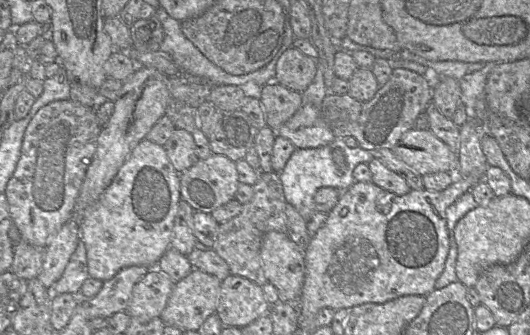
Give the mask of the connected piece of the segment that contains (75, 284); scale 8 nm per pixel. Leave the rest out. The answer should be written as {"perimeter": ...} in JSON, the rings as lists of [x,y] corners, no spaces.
{"perimeter":[[[79,240],[62,276],[52,285],[50,290],[52,294],[70,293],[78,296],[81,286],[87,278],[89,275],[86,248],[84,242]]]}

